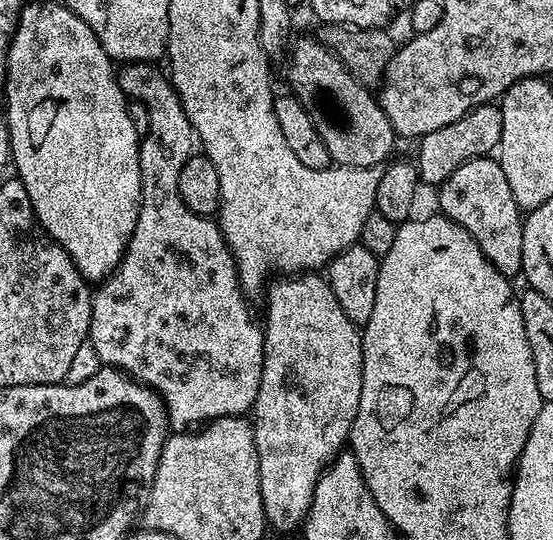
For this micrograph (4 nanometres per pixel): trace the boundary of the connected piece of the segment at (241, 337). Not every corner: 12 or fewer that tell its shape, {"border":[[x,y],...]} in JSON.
{"border":[[152,62],[140,211],[95,287],[104,366],[176,428],[247,415],[264,331],[219,221],[178,192],[194,131]]}

